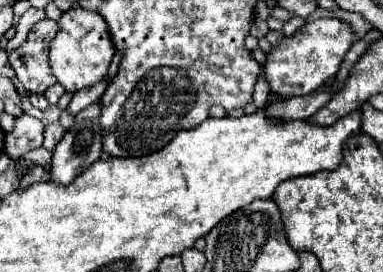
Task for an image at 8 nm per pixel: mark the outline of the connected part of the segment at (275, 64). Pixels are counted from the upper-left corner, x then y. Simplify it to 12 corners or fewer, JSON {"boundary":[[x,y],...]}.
{"boundary":[[340,19],[304,23],[262,65],[270,93],[314,93],[352,45]]}

